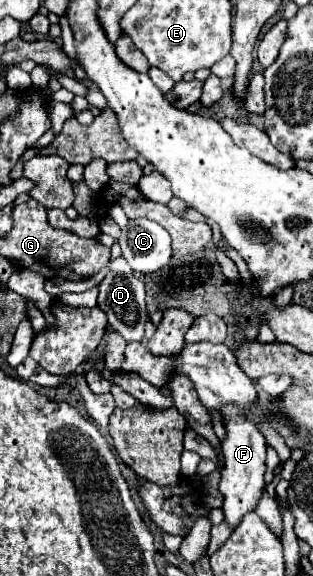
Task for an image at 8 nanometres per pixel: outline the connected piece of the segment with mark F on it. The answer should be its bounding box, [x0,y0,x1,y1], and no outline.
[219,407,267,527]

